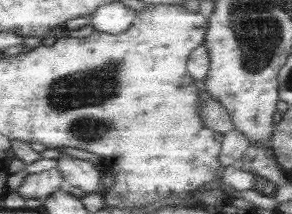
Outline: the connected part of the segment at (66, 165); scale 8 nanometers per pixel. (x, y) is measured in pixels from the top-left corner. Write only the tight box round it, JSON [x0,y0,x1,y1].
[57,155,106,195]

